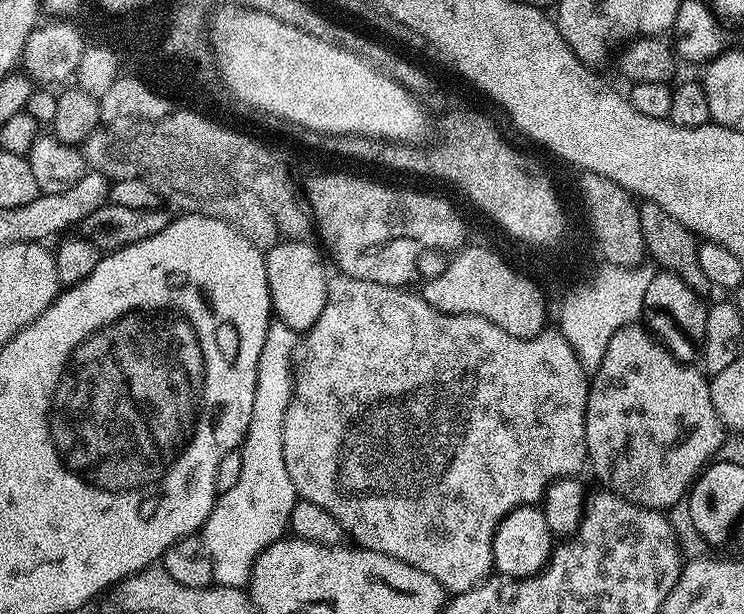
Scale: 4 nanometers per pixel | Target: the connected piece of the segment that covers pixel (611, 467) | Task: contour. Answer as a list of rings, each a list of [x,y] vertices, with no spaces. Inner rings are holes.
[[[643,323],[627,324],[610,338],[606,346],[606,354],[602,358],[602,366],[598,366],[591,373],[590,387],[588,389],[588,401],[586,402],[586,446],[588,447],[587,463],[592,464],[592,472],[601,480],[605,489],[617,492],[619,496],[625,496],[630,502],[634,502],[643,508],[657,510],[670,510],[676,504],[681,503],[687,497],[688,490],[696,477],[704,471],[706,465],[719,453],[726,439],[726,429],[718,418],[718,410],[714,410],[714,402],[710,398],[710,380],[699,367],[684,364],[670,350],[664,347],[651,331]]]

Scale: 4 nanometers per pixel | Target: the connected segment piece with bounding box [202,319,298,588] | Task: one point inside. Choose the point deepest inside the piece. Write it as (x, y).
(248, 518)

